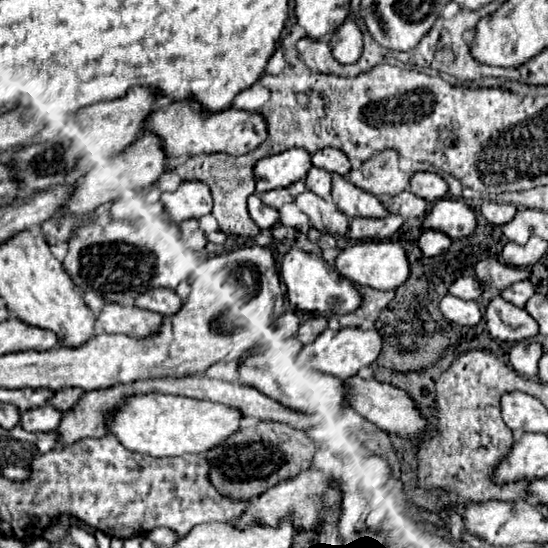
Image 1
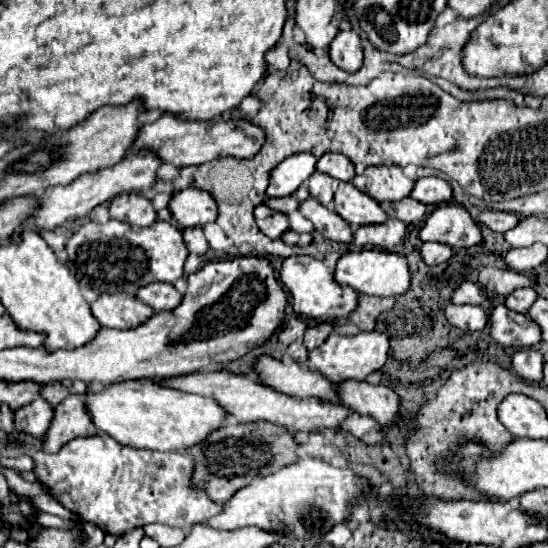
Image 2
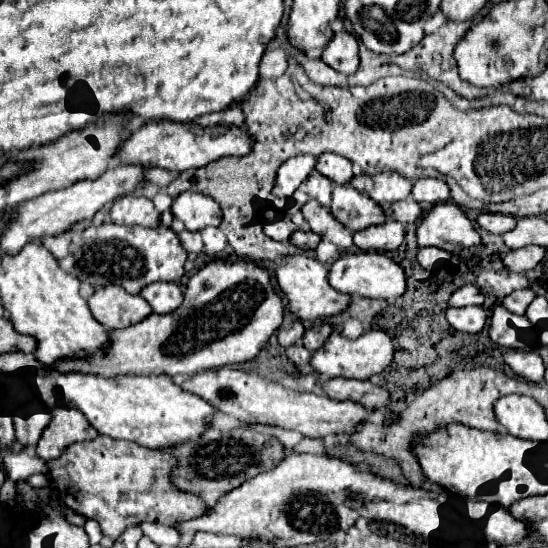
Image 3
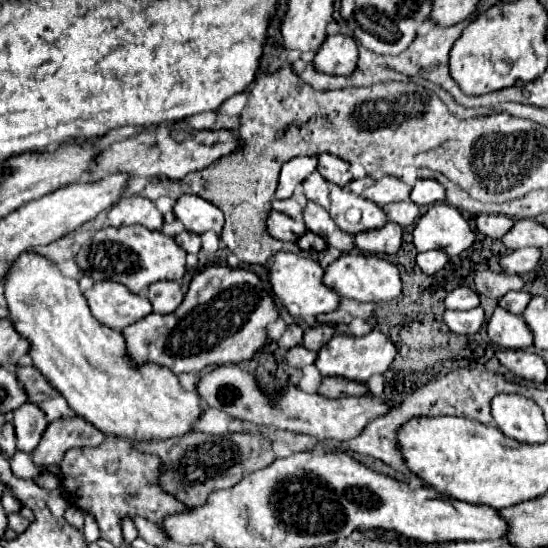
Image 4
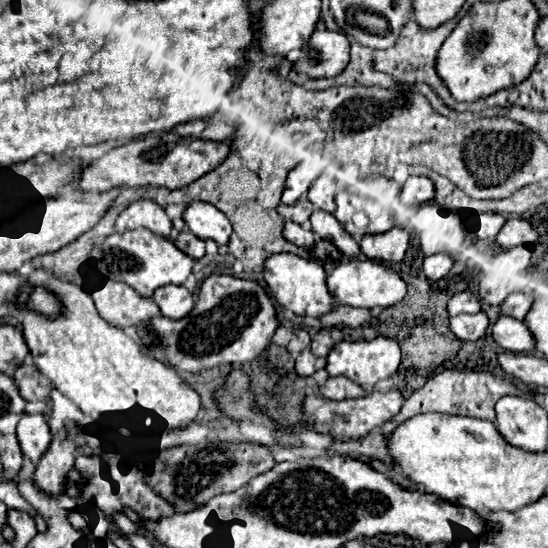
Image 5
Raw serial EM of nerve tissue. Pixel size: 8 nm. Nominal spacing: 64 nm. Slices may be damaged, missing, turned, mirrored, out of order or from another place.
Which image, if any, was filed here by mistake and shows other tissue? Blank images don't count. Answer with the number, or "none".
none

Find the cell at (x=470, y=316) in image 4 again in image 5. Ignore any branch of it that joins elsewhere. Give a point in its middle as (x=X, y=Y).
(x=466, y=327)

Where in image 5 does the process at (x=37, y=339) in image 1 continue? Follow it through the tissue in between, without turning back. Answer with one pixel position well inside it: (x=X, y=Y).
(x=2, y=346)

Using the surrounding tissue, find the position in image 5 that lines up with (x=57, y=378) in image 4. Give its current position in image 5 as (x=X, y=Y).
(x=64, y=381)

